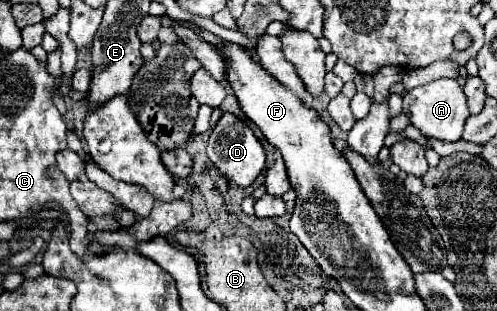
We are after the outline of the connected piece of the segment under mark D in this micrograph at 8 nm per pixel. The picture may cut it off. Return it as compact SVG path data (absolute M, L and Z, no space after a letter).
M224 113L220 117L218 125L212 129L206 153L208 153L210 161L220 169L220 173L226 179L232 179L240 187L248 187L264 171L264 165L266 165L266 151L264 151L260 139L254 135L252 127L244 119L232 115L232 113Z

